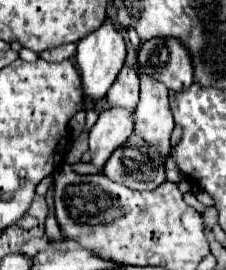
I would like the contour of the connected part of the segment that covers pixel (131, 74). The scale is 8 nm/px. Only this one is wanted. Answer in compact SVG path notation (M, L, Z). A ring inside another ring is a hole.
M125 65L107 93L107 105L125 107L133 111L137 107L137 101L139 101L139 75L133 67Z

